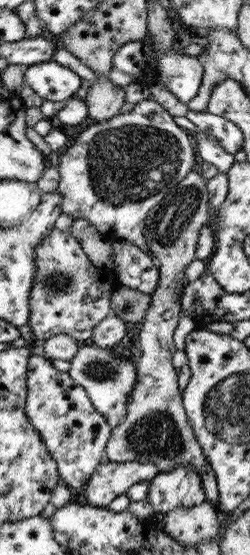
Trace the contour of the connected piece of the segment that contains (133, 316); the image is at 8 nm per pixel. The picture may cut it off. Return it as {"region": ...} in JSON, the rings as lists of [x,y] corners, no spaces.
{"region":[[[119,284],[111,293],[109,300],[113,315],[125,323],[139,323],[144,317],[151,297],[150,294],[145,294]]]}

